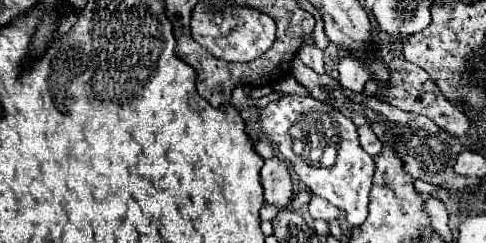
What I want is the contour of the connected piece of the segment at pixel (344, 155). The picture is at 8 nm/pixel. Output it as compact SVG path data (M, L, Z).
M285 95L279 101L271 101L267 107L261 109L261 133L277 147L279 157L291 167L291 171L311 189L313 195L325 197L331 205L345 211L345 219L349 225L361 225L367 219L367 201L371 191L371 177L373 177L373 157L369 157L359 141L357 141L357 127L349 123L339 111L333 107L305 95Z

